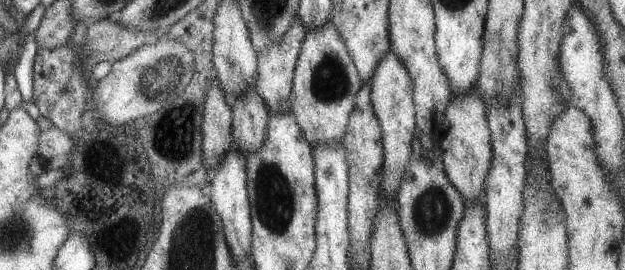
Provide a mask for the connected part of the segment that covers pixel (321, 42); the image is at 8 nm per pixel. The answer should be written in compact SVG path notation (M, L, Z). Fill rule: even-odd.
M327 19L318 30L306 30L295 60L289 104L298 128L311 146L316 142L341 144L360 87L358 72L338 28Z

